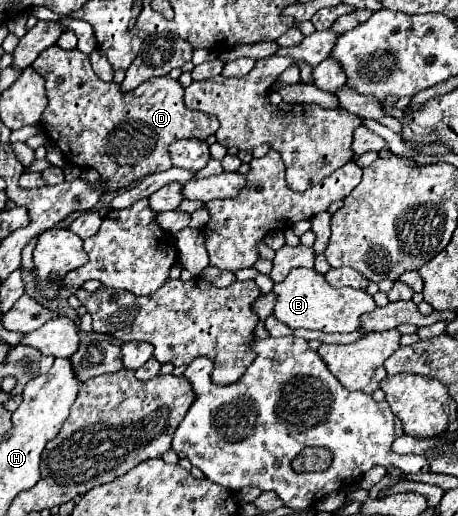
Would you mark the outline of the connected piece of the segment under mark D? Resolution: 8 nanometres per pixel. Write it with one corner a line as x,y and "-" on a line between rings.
52,45
44,49
36,61
32,63
32,69
44,77
46,81
46,97
48,97
48,107
44,109
40,117
40,125
46,131
48,139
54,141
66,161
76,167
92,167
108,181
108,193
126,189
140,181
146,175
152,175
156,171
166,171
172,167
168,147
176,139
206,139
216,133
218,129
218,119
208,113
192,111
184,105
182,101
182,85
174,81
172,77
152,77
144,83
140,83
134,91
120,93
118,83
106,83
96,77
92,71
88,55
80,53
78,49
64,51
58,45

